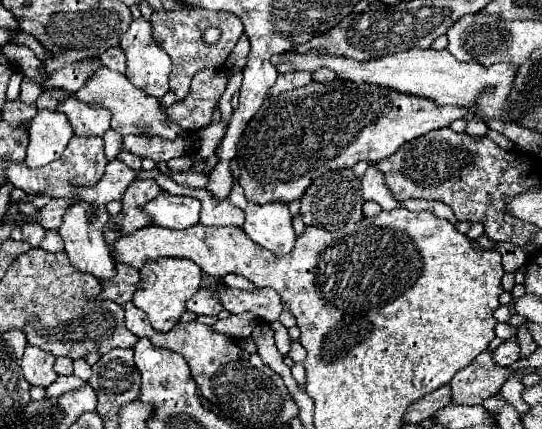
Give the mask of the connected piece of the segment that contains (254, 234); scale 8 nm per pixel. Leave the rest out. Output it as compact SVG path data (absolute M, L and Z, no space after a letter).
M234 181L234 189L230 191L228 199L232 205L240 207L246 213L246 223L242 225L242 229L254 243L272 251L276 257L282 257L292 251L296 235L292 229L290 211L284 203L248 203L238 181Z

